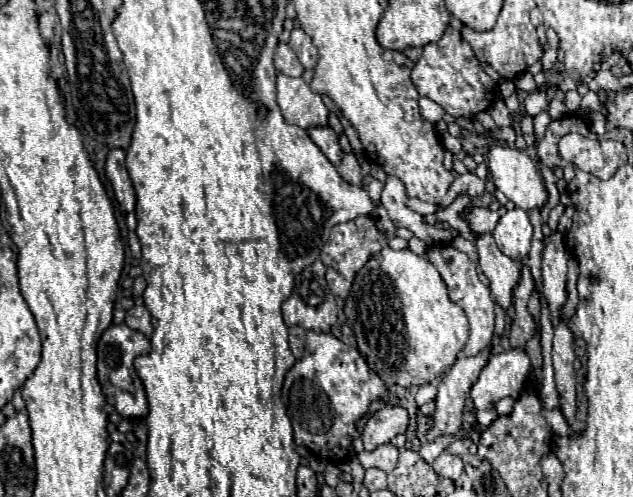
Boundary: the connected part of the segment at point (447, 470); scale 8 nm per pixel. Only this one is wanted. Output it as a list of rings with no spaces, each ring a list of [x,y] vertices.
[[[442,451],[438,455],[438,459],[434,461],[434,471],[438,475],[444,475],[444,477],[450,477],[452,481],[456,481],[460,477],[460,473],[464,471],[464,465],[462,465],[462,459],[458,455],[452,455],[448,451]]]

